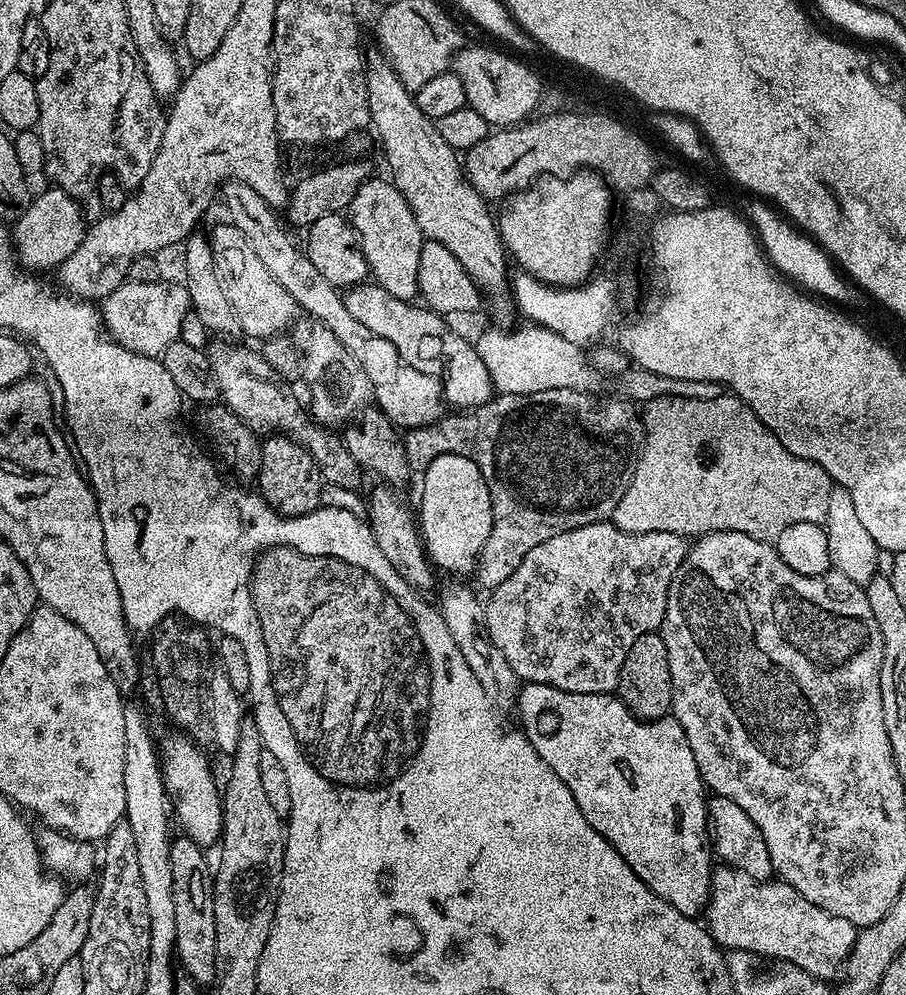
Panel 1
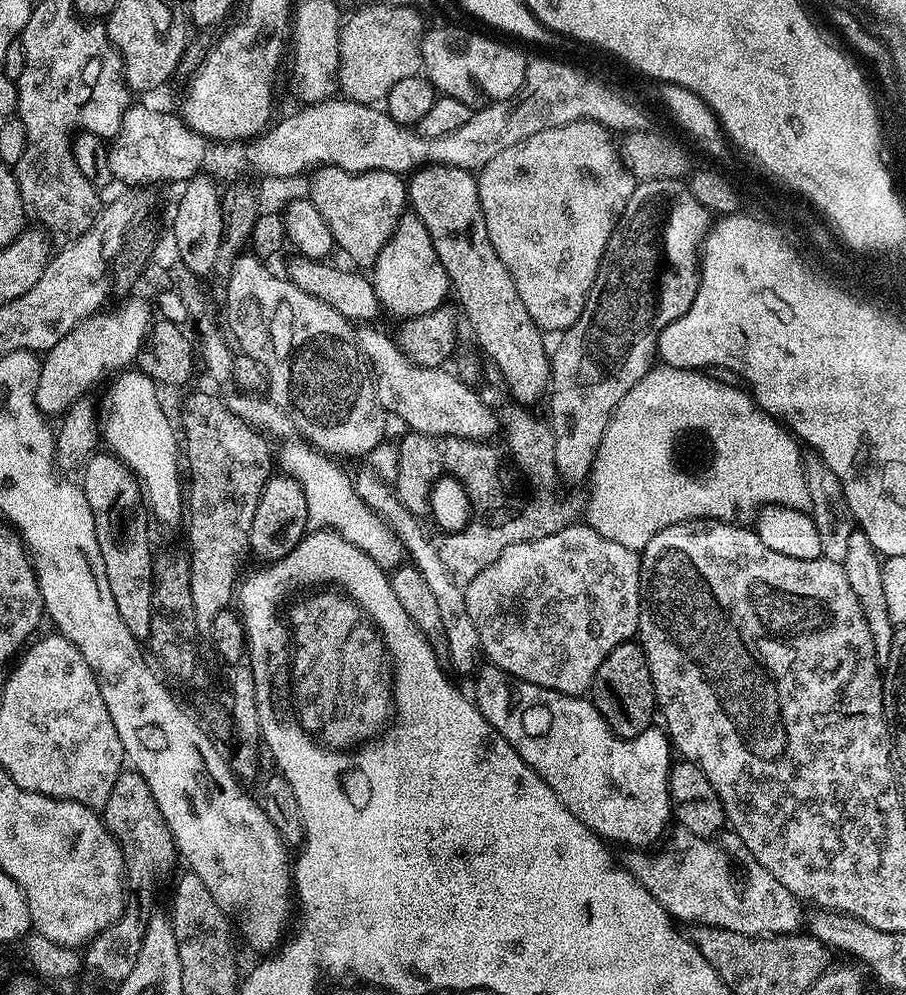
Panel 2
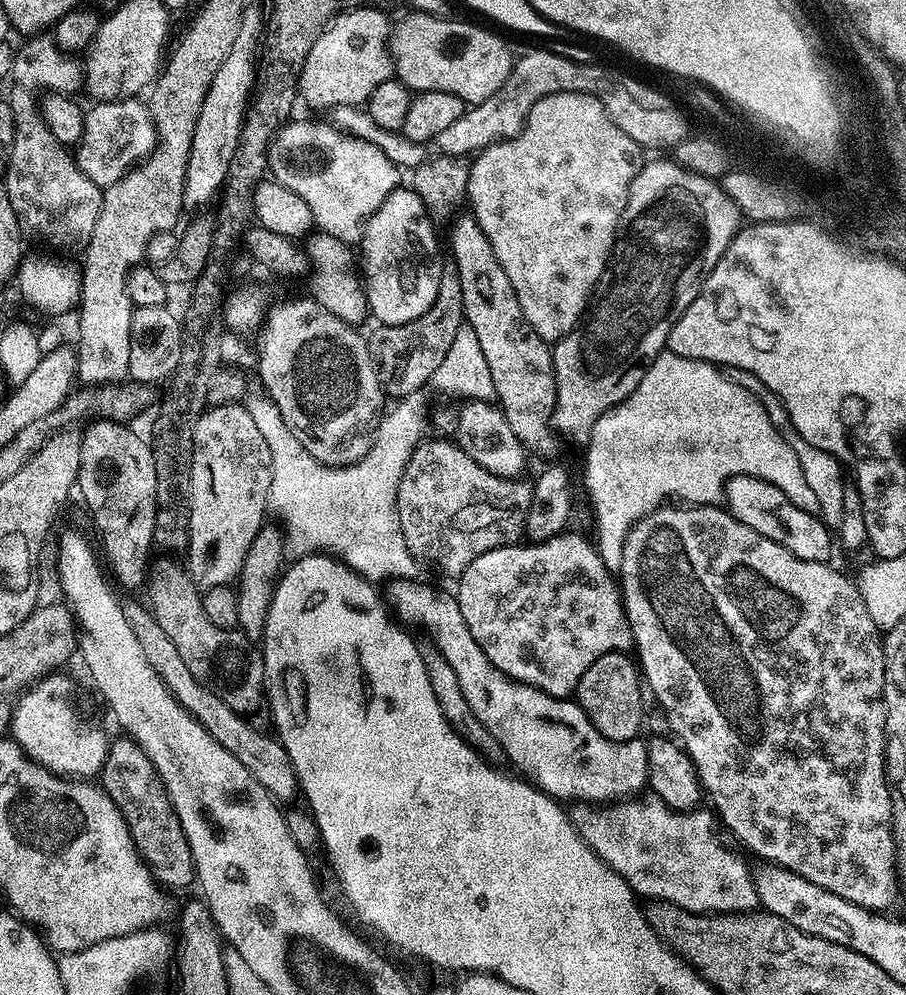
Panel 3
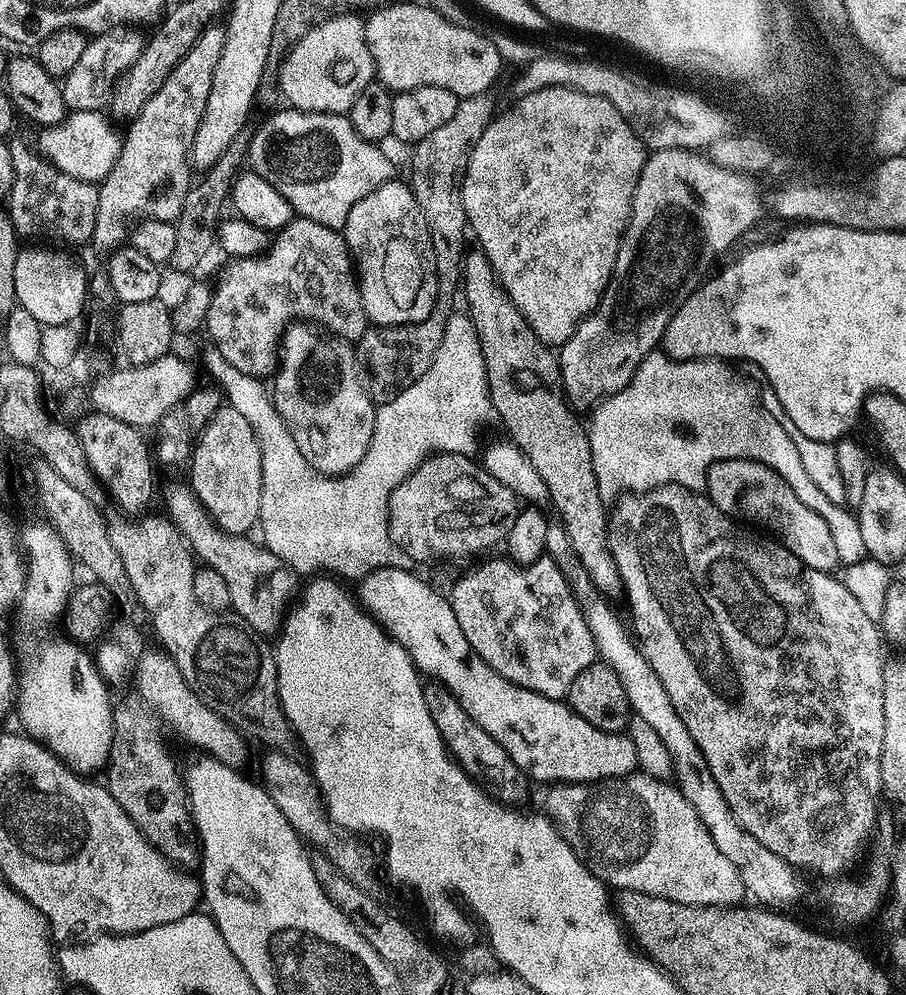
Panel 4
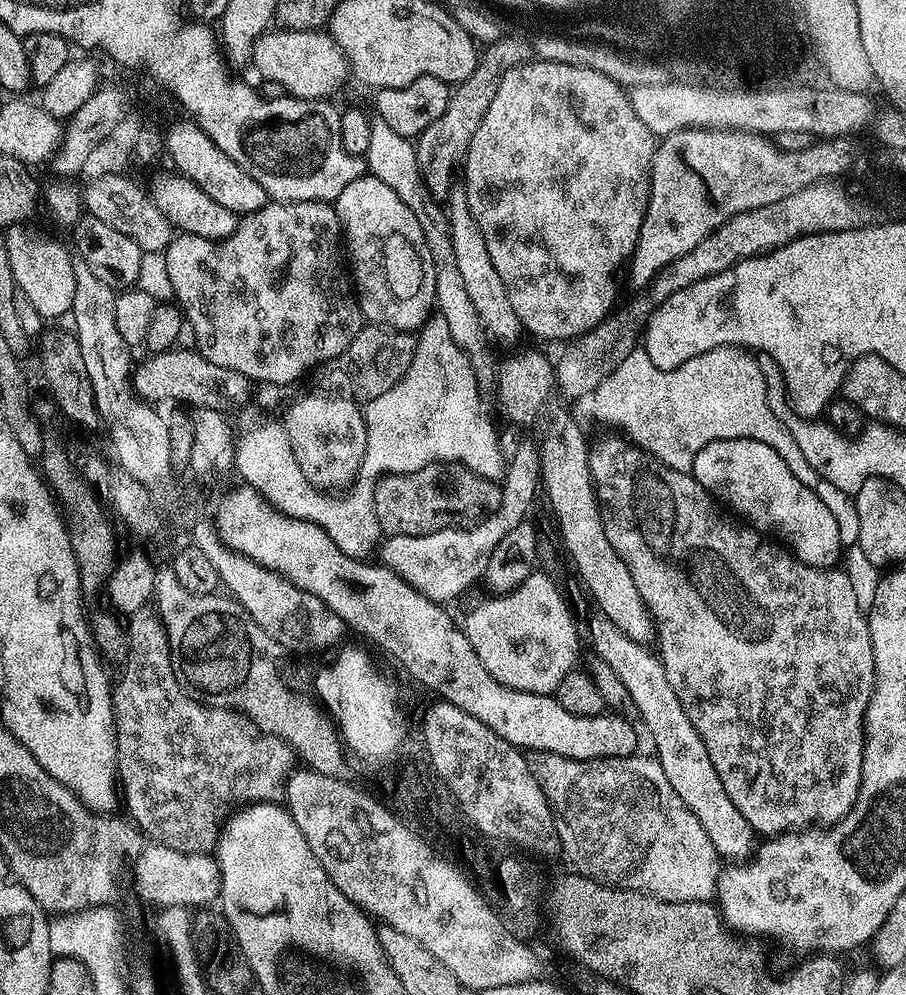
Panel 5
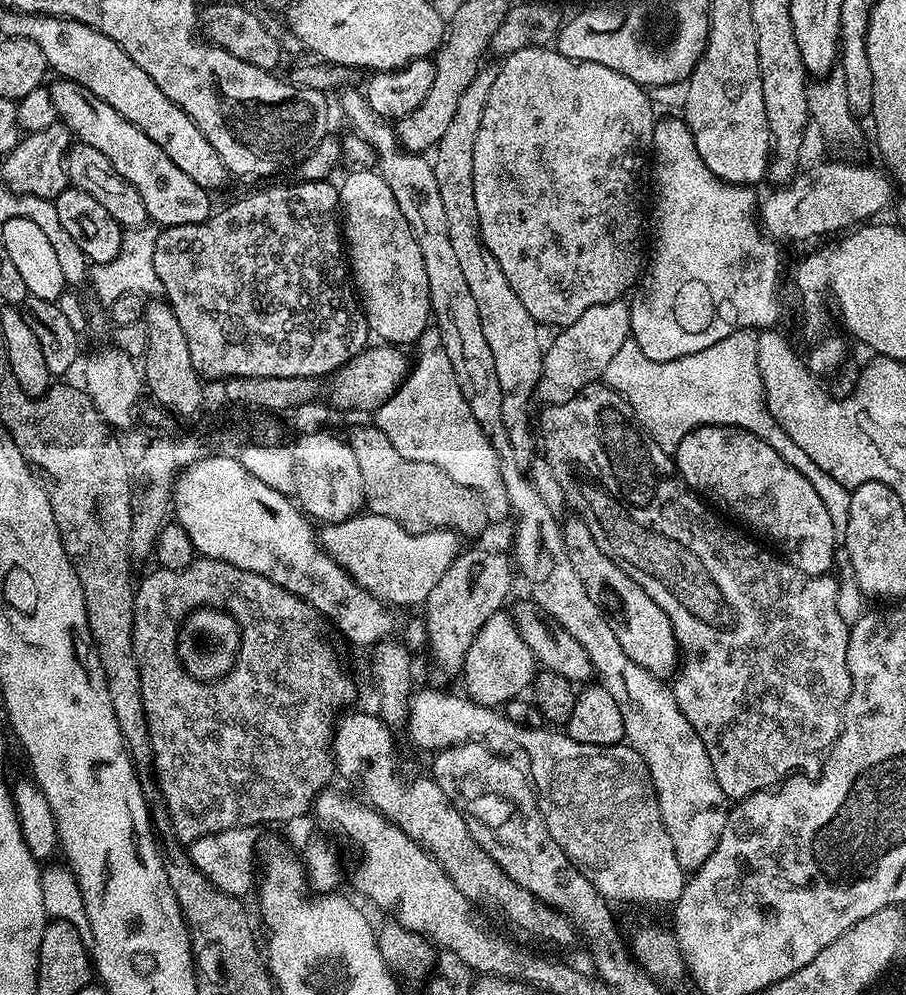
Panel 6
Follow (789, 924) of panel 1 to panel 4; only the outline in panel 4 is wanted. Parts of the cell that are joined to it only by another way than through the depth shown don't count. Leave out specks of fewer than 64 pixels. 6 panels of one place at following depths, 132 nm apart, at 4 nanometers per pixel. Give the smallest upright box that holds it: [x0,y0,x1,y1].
[543,770,746,906]

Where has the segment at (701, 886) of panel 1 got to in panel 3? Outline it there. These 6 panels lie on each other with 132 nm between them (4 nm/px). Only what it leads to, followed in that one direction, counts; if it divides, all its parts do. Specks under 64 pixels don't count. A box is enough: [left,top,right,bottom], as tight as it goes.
[390,578,648,806]

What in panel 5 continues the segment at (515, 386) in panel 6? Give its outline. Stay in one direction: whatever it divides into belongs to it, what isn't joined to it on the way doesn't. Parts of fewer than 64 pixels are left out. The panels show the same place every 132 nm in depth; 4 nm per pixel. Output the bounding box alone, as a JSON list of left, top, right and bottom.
[446,186,522,344]

